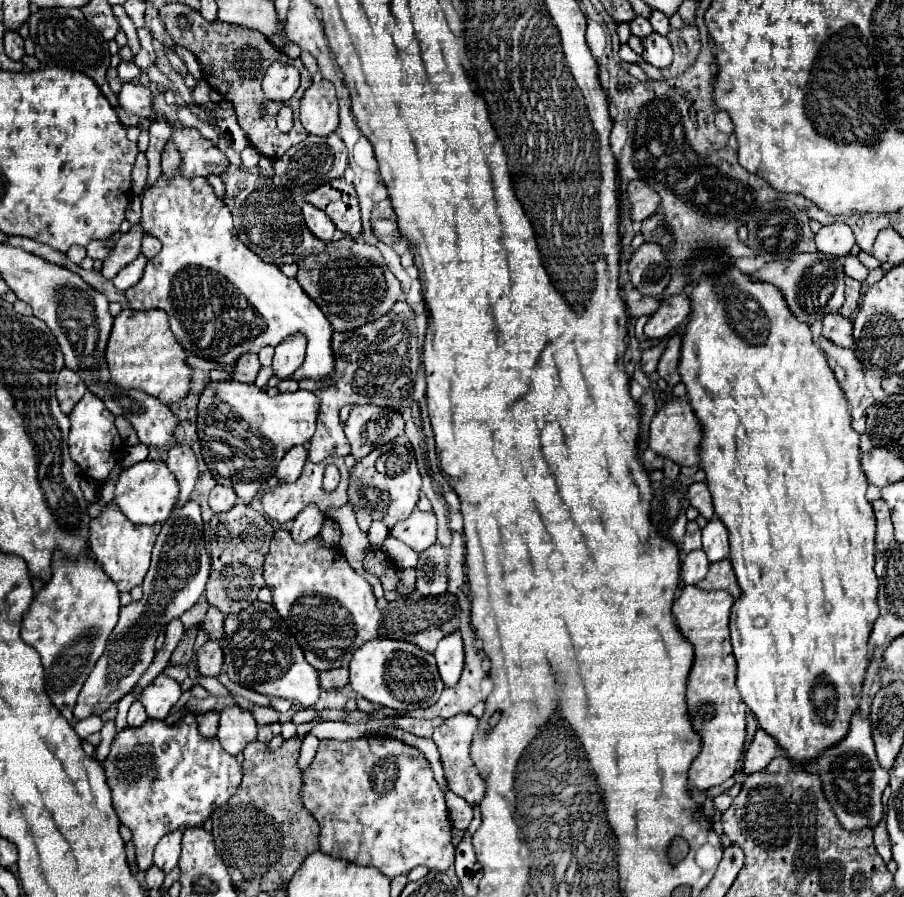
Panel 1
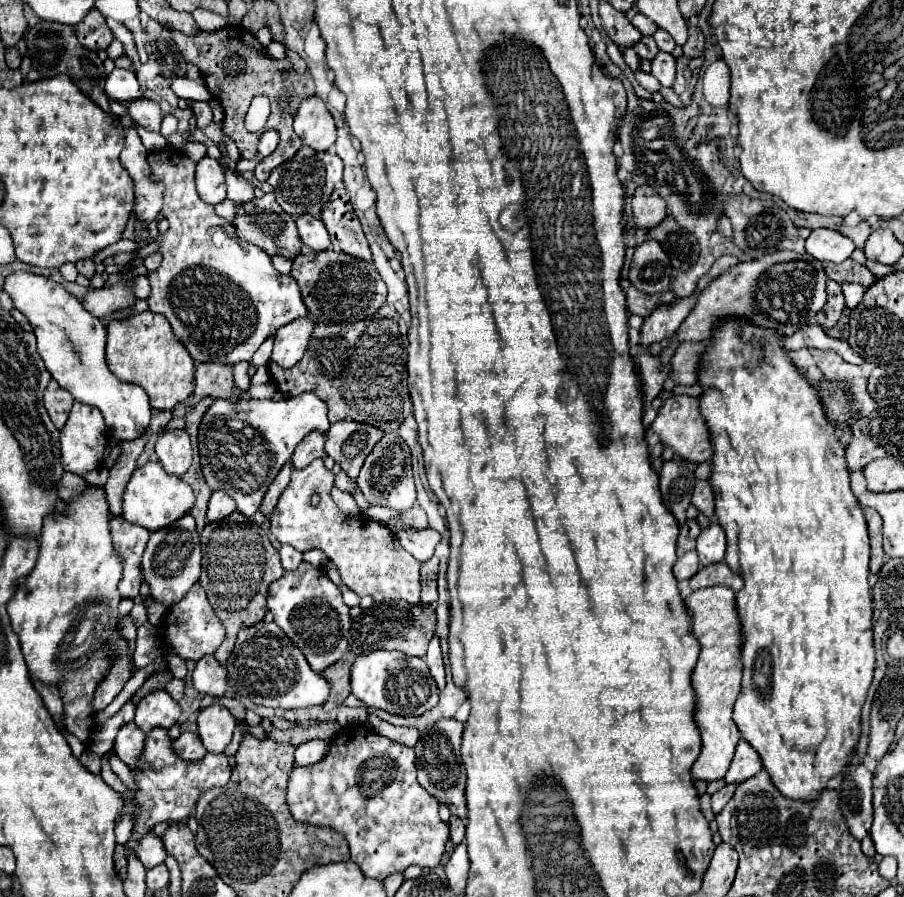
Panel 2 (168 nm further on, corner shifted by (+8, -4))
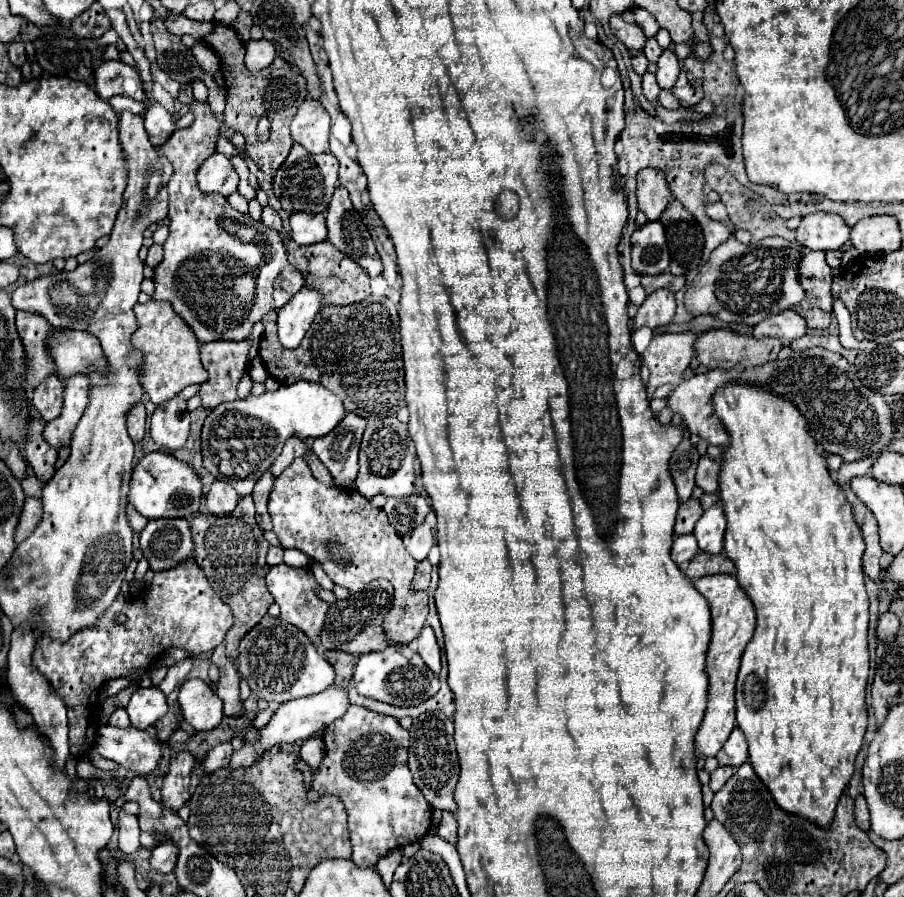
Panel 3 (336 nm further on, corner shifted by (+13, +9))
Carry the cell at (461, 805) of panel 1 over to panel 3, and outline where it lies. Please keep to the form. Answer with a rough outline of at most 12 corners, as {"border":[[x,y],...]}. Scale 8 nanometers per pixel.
{"border":[[443,812],[437,832],[445,840],[457,842],[457,818]]}

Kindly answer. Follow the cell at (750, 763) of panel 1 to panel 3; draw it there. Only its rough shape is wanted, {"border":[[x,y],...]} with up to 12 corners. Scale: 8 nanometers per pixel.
{"border":[[733,728],[717,754],[721,766],[739,768],[749,760],[747,738]]}

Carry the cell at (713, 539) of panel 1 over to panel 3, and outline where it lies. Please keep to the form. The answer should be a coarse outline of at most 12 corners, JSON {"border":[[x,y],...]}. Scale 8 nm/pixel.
{"border":[[719,504],[703,512],[693,536],[707,554],[723,550],[725,514]]}

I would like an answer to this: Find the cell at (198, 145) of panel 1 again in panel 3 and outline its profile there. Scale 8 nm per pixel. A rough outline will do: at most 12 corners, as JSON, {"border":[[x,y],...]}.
{"border":[[211,154],[195,172],[199,190],[229,196],[239,176],[225,154]]}

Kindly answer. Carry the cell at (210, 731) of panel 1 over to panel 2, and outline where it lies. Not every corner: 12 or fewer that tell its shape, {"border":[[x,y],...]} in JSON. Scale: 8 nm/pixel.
{"border":[[184,731],[174,753],[184,761],[200,761],[206,749],[196,733]]}

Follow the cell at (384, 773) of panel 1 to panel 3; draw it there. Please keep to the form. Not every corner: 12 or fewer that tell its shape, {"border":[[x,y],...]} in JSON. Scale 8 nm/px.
{"border":[[361,706],[325,728],[319,796],[349,816],[351,860],[421,842],[431,804],[409,732]]}

